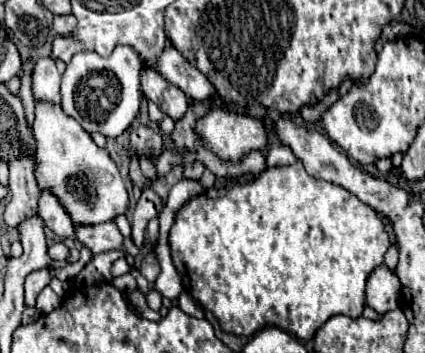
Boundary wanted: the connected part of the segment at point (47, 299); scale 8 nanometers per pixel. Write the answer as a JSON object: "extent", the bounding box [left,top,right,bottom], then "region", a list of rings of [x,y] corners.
{"extent":[36,287,62,313],"region":[[[44,287],[42,289],[42,293],[38,295],[38,299],[36,299],[36,309],[38,309],[38,313],[50,313],[50,311],[54,311],[58,305],[62,303],[62,299],[50,289],[50,287]]]}

